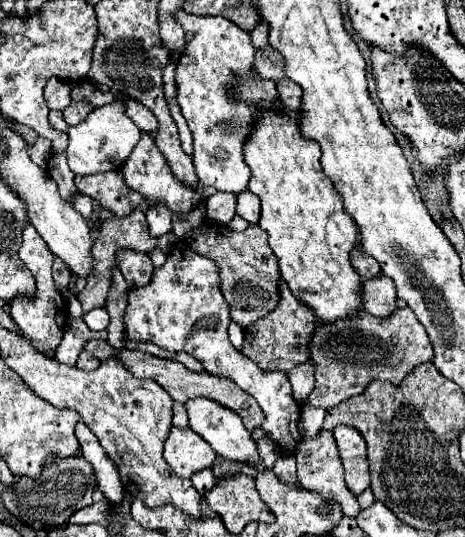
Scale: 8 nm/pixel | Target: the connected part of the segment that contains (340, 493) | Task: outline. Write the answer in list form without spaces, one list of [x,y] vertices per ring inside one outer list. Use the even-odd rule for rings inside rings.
[[[319,432],[317,436],[313,436],[309,440],[301,440],[301,444],[297,446],[295,458],[297,458],[297,480],[303,488],[307,488],[311,492],[319,492],[325,498],[335,498],[341,504],[343,514],[349,518],[355,518],[359,514],[361,508],[357,504],[357,498],[349,492],[349,488],[345,486],[345,480],[343,480],[343,464],[337,454],[333,432]]]

